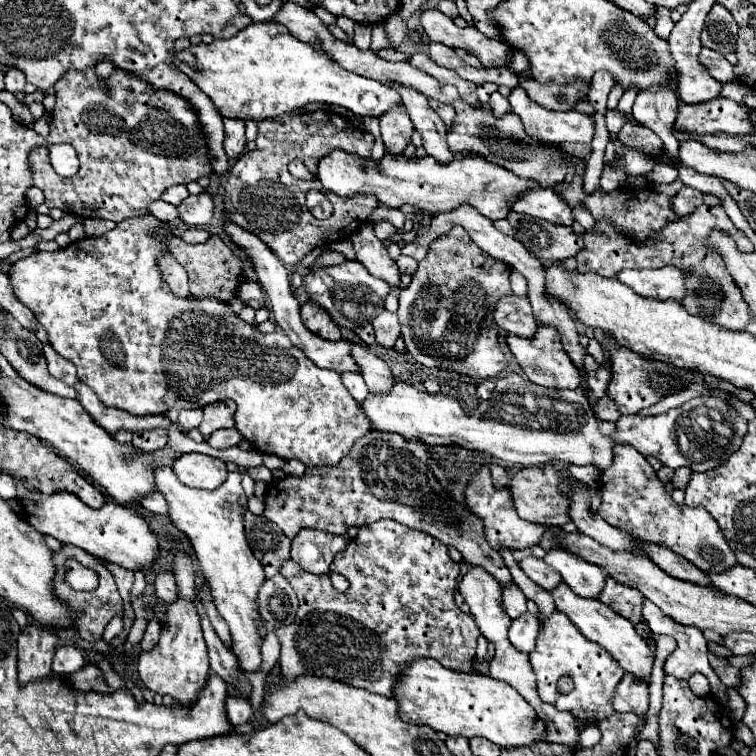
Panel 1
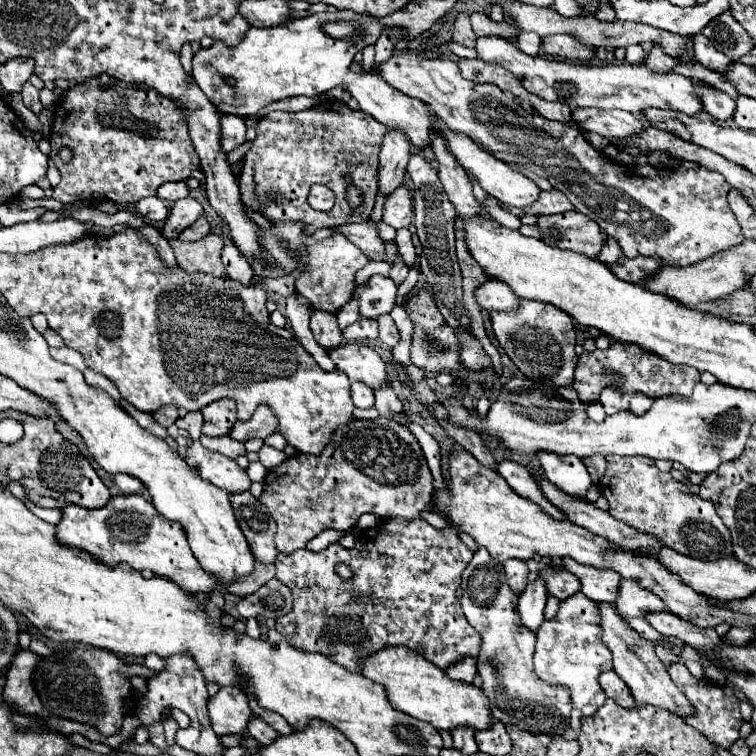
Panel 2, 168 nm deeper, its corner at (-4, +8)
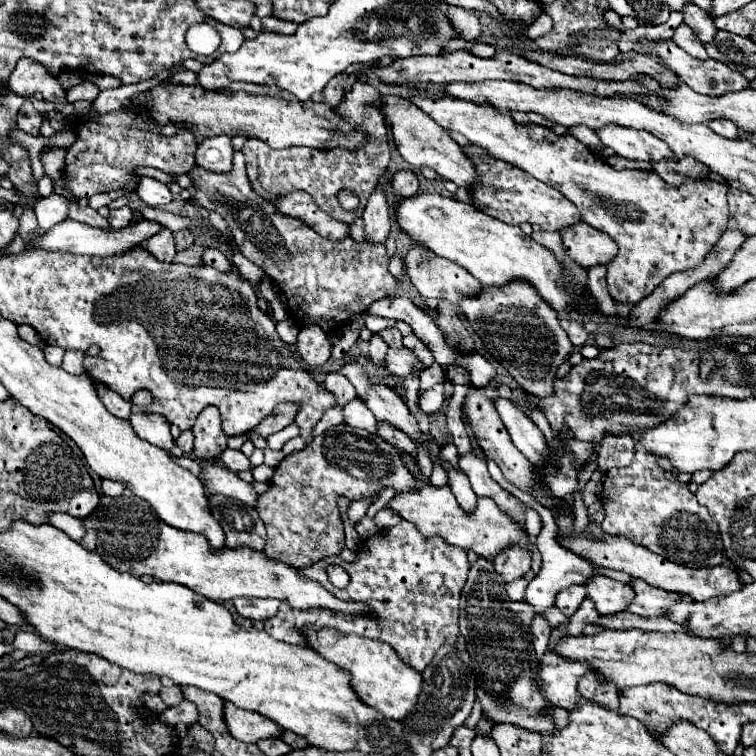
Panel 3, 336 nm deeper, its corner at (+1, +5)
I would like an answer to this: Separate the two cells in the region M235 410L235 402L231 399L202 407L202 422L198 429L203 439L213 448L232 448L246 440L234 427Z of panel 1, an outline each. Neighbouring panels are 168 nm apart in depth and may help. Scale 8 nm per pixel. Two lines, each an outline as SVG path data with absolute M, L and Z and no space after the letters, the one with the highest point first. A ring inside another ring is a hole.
M231 399L214 402L214 404L202 407L202 422L198 429L203 435L203 439L208 439L212 432L219 429L234 428L235 410L235 402Z
M234 427L229 429L219 429L210 434L210 437L205 441L213 448L227 449L237 446L240 442L246 440L244 436Z

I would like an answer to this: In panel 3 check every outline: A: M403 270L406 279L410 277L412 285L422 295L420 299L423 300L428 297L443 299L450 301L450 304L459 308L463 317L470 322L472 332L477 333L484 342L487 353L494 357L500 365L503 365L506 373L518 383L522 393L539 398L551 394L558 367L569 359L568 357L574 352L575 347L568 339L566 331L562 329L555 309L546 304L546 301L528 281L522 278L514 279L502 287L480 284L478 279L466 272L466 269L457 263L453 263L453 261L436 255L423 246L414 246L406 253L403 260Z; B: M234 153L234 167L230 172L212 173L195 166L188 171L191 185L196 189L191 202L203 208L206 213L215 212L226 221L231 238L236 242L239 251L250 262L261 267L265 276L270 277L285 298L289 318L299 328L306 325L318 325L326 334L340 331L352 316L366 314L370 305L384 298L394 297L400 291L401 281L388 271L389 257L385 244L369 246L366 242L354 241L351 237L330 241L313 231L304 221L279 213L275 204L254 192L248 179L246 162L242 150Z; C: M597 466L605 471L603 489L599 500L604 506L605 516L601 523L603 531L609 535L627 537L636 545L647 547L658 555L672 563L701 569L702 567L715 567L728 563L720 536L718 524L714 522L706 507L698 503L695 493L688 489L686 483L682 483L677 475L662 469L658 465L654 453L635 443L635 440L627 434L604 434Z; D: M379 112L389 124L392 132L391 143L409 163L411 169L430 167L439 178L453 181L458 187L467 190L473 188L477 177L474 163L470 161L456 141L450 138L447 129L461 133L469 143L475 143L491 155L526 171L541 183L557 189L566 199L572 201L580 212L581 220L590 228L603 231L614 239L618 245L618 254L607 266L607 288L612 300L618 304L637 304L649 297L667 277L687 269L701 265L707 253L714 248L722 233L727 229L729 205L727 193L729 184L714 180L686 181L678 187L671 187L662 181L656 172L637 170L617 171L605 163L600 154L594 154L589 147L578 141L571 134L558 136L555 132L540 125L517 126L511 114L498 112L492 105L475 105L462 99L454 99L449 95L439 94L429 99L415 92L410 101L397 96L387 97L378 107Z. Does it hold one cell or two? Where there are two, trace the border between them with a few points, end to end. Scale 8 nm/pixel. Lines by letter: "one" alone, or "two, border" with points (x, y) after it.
A: two, border (482, 284), (476, 295), (463, 298), (457, 305)
B: one
C: two, border (637, 444), (634, 447), (630, 464), (612, 467), (605, 472)
D: two, border (409, 101), (421, 108), (437, 124), (446, 129)

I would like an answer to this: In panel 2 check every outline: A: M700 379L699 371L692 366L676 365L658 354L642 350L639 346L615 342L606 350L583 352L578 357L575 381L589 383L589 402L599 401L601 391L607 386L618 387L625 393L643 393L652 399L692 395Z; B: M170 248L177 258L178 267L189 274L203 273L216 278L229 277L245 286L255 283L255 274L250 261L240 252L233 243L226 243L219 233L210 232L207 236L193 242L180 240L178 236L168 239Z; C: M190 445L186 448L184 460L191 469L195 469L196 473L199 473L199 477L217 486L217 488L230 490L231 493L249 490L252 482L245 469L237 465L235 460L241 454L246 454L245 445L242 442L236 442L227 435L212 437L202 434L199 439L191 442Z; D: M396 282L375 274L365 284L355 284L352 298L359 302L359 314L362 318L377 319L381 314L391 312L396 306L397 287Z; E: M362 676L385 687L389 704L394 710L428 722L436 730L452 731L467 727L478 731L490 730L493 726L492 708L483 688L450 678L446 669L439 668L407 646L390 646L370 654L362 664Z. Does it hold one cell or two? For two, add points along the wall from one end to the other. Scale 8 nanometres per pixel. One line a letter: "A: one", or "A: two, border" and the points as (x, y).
A: one
B: two, border (225, 244), (220, 251), (220, 260), (227, 276)
C: two, border (199, 439), (204, 447), (234, 459)
D: one
E: one

